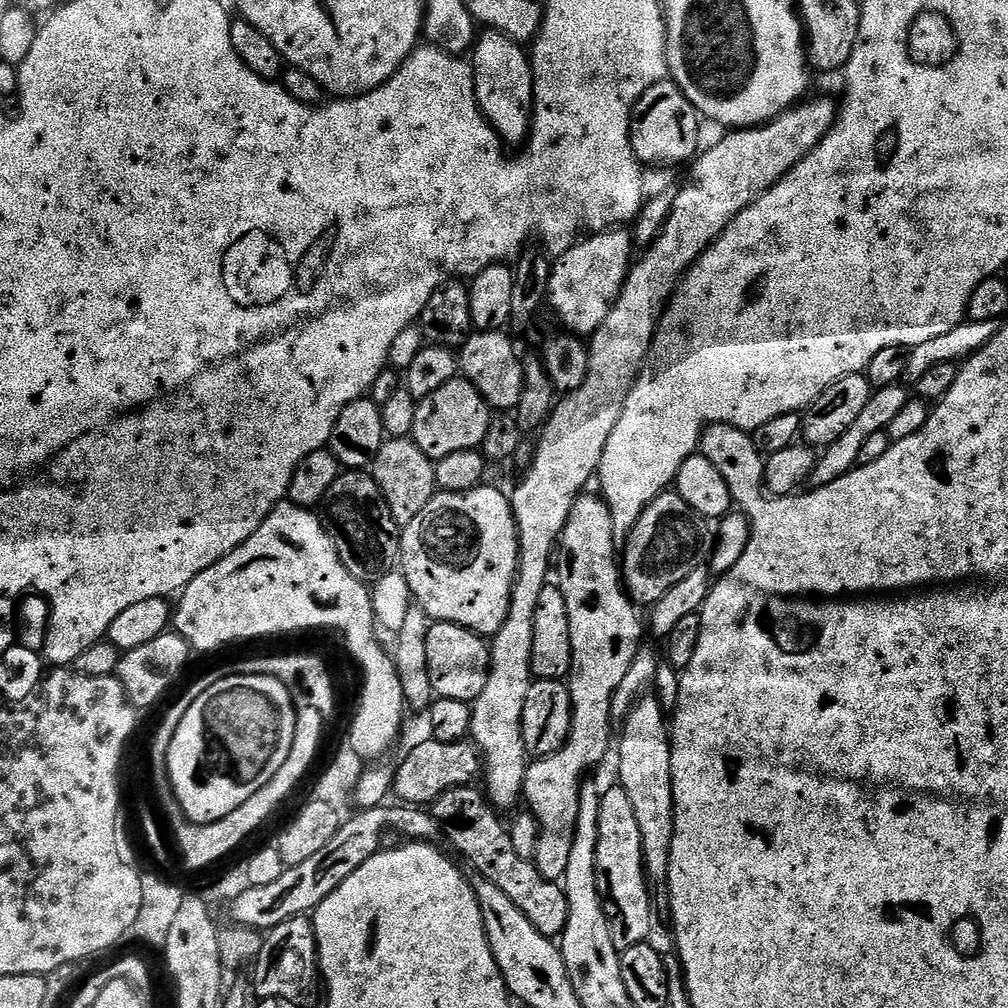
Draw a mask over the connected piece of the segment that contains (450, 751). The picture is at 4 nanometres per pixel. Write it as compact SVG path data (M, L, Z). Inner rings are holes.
M425 738L421 744L416 744L408 752L408 757L401 762L400 765L395 765L394 768L394 796L397 796L397 801L405 802L410 806L431 806L438 797L450 791L451 788L471 785L479 781L482 776L482 757L480 749L475 744L467 739L459 740L458 742L438 742L431 738Z

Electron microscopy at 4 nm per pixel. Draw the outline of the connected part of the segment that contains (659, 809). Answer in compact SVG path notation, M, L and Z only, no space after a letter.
M648 694L636 701L636 707L633 708L632 713L628 719L623 721L621 730L618 732L618 744L620 740L620 780L618 786L622 790L626 790L626 794L630 798L630 802L634 806L634 815L638 822L638 831L642 834L642 850L644 851L644 867L645 871L651 876L653 881L660 880L660 882L668 879L668 855L670 854L670 846L674 842L674 786L672 785L672 741L670 739L670 724L666 719L664 708L656 701L655 695Z

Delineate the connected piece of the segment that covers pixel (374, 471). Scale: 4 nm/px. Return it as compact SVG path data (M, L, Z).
M388 438L370 465L370 475L386 498L394 522L401 526L414 522L420 511L436 495L436 466L434 461L410 438Z

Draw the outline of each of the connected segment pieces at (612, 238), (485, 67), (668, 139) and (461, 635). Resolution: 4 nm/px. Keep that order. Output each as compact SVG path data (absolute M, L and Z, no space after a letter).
M605 230L589 235L572 245L571 250L565 252L553 263L550 282L548 283L547 307L552 307L552 312L565 324L569 333L581 338L590 338L606 322L606 314L614 306L618 294L624 285L624 279L628 276L628 269L633 263L632 248L634 249L634 236L628 230Z
M485 29L476 38L470 63L475 74L475 96L480 112L507 145L523 145L531 132L533 72L531 59L523 45L496 29Z
M671 78L659 80L646 90L646 94L642 94L636 109L632 111L632 149L637 161L641 165L687 165L701 147L700 124L702 125L700 113L676 85L676 81Z
M436 622L426 638L426 666L430 670L430 686L439 698L473 701L482 694L488 677L490 648L485 637L450 622Z

